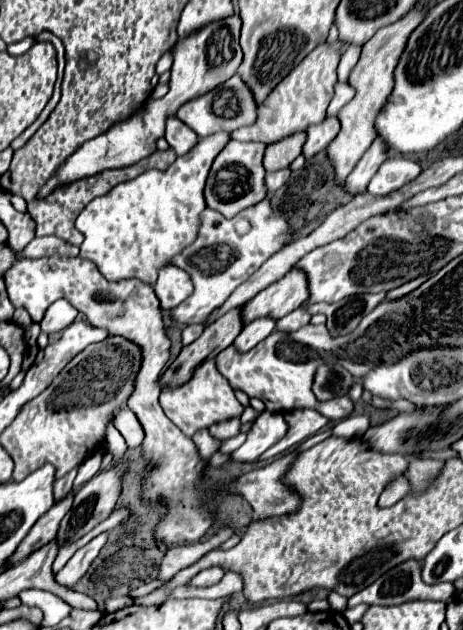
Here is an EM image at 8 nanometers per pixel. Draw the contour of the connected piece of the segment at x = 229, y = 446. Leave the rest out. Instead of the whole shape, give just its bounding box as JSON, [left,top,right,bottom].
[220,432,246,454]

